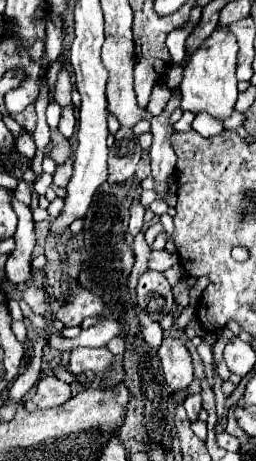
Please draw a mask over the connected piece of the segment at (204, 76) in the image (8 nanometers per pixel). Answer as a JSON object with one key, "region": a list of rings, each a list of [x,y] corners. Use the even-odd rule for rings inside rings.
{"region":[[[216,25],[212,35],[202,41],[202,45],[190,55],[188,65],[184,69],[184,79],[180,83],[182,101],[180,106],[172,113],[170,124],[177,122],[184,111],[206,111],[216,119],[226,119],[234,111],[234,103],[238,97],[236,89],[236,57],[238,57],[238,45],[236,37],[228,31],[228,27]]]}

